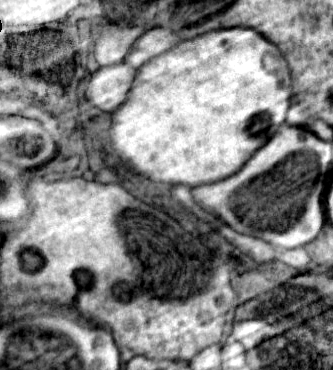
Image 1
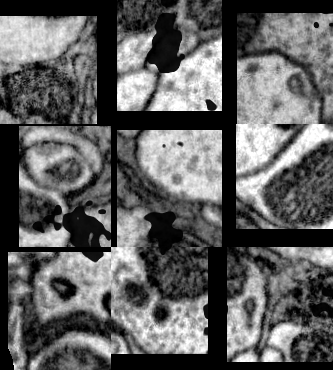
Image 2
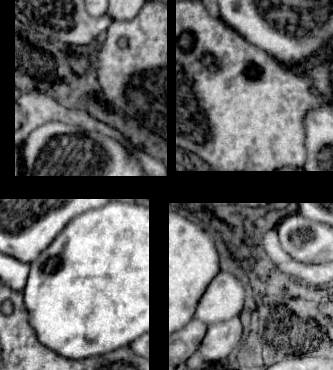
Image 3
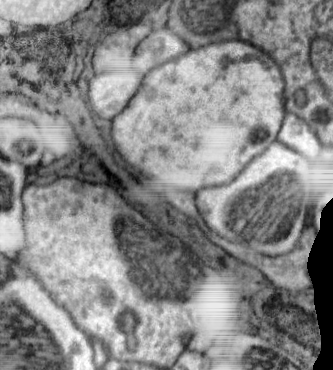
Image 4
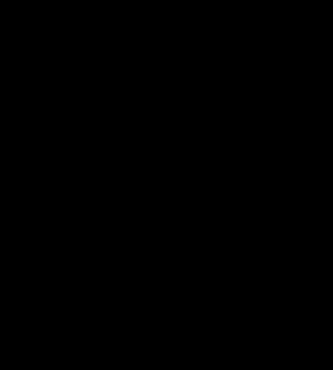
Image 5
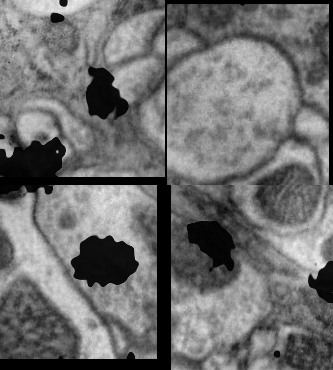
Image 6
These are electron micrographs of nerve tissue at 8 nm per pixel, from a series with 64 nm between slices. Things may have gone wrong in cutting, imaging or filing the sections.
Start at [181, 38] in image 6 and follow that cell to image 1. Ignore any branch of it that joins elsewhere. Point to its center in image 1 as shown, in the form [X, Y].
[154, 42]

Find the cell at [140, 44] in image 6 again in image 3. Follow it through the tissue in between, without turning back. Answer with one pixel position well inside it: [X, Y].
[221, 338]

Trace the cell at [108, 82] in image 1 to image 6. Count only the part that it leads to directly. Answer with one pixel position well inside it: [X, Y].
[131, 83]

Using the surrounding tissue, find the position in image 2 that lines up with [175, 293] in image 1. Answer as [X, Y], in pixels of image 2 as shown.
[185, 292]

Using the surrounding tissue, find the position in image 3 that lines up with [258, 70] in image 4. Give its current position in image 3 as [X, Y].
[53, 330]

